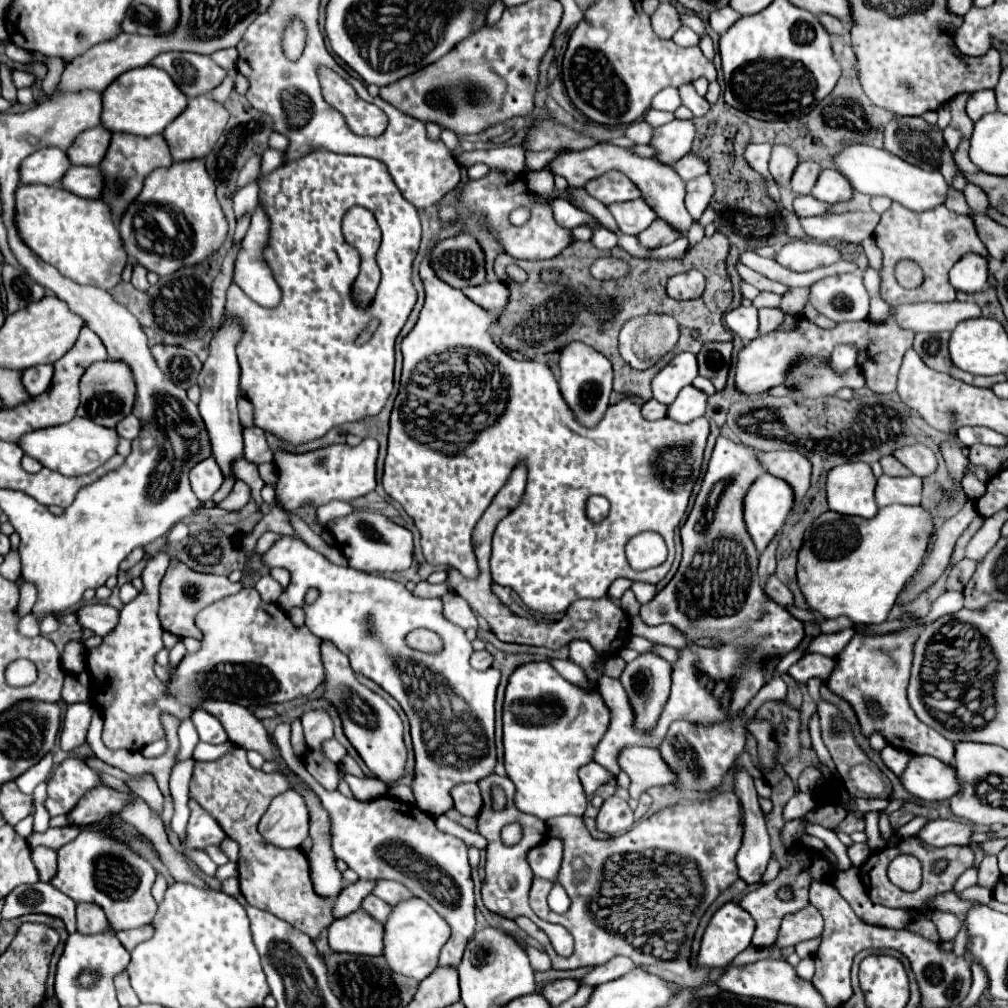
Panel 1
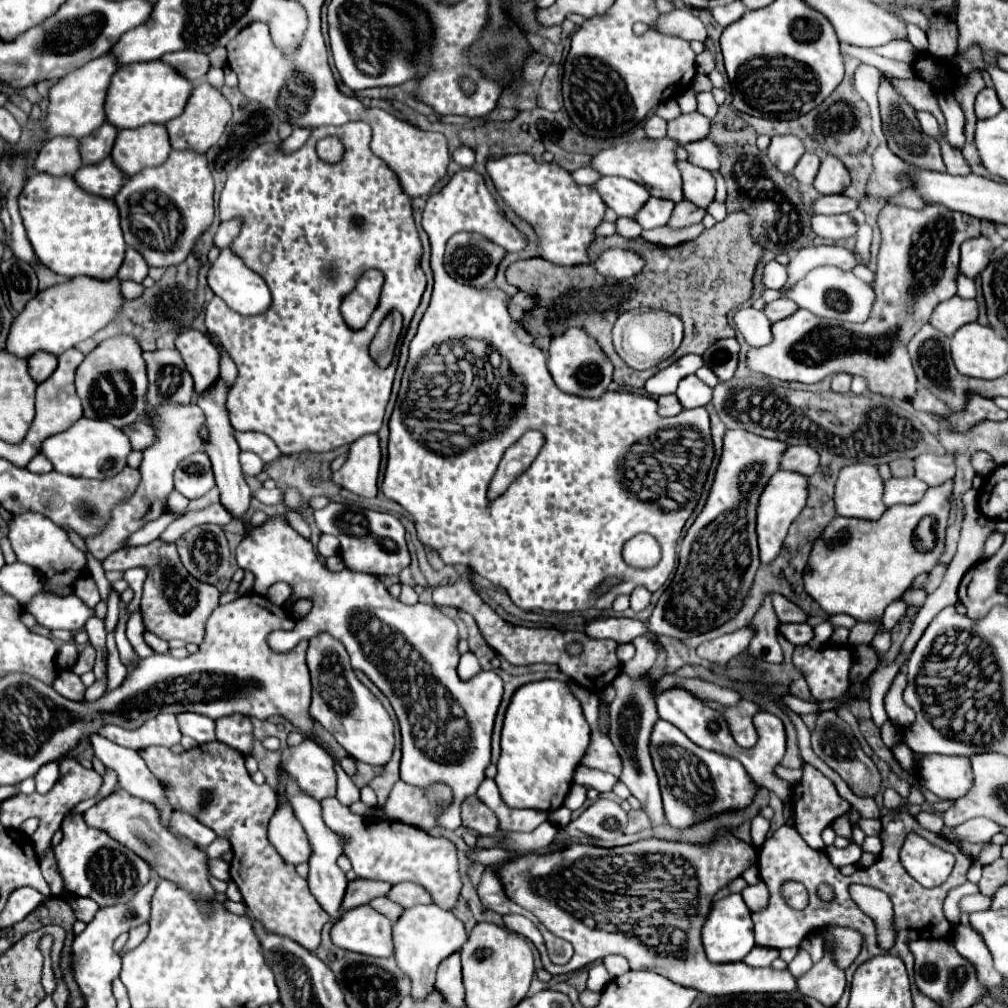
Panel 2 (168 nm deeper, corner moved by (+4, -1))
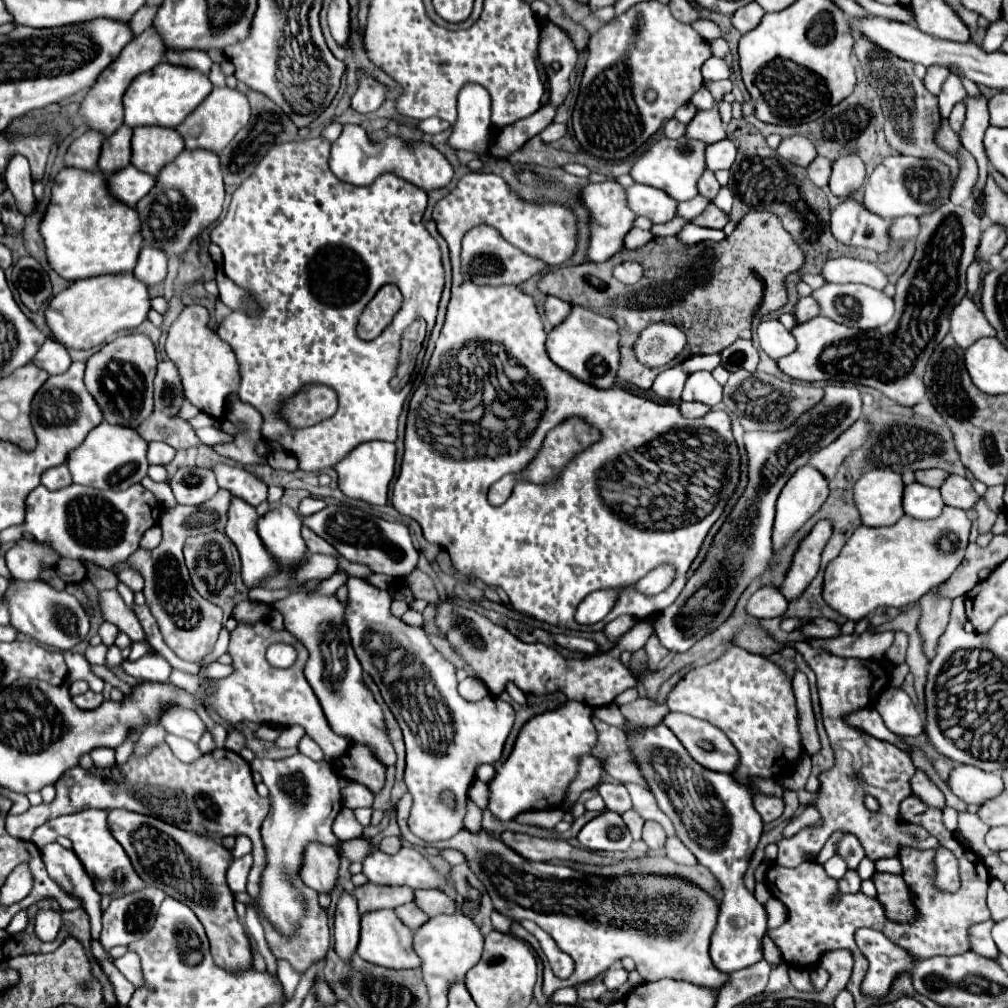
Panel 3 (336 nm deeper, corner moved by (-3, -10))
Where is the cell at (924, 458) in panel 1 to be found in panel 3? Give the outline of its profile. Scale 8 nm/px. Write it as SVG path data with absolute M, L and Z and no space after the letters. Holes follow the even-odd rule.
M949 476L943 486L941 486L941 496L943 496L943 502L947 506L955 506L955 508L961 508L961 510L969 510L969 508L975 508L975 504L979 502L979 494L973 490L971 482L963 476Z

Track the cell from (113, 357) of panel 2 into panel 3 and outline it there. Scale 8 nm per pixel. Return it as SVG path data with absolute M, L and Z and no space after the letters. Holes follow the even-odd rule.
M143 334L119 336L107 342L87 360L85 384L99 402L103 416L111 424L137 428L153 412L153 378L155 378L155 346Z

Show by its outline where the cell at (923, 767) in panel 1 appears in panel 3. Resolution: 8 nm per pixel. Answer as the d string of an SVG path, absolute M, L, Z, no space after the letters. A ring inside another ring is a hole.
M957 766L951 772L949 788L967 804L983 804L1003 792L1003 780L999 774L975 766Z

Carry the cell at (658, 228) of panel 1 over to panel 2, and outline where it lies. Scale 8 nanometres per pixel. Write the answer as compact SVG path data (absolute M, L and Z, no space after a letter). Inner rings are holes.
M680 201L676 203L674 211L672 211L672 219L668 219L668 227L672 229L680 229L680 227L690 227L690 225L696 225L702 221L704 217L704 209L698 209L694 203L690 201Z

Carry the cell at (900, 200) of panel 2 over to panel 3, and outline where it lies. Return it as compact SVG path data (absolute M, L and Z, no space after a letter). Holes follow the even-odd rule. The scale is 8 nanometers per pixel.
M962 145L959 148L957 159L960 171L950 193L950 201L965 206L965 201L972 196L973 187L978 180L978 166L974 157Z

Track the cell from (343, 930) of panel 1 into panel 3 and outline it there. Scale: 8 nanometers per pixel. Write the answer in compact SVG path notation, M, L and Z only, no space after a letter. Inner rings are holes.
M375 910L361 916L361 940L359 940L357 954L371 964L379 964L395 970L421 966L421 960L419 956L415 956L415 950L413 950L413 930L399 920L395 910Z

